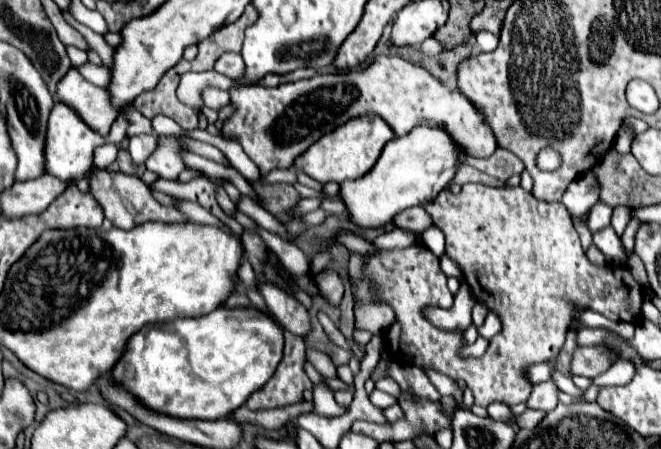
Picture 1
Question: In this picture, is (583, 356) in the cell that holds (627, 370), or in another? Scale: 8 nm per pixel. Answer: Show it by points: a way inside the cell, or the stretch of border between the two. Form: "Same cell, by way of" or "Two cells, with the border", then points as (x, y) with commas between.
Two cells, with the border (592, 380), (606, 372), (615, 363), (616, 359)

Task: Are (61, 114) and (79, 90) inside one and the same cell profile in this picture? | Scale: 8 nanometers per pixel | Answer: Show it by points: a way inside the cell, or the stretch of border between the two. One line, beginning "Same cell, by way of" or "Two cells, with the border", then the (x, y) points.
Two cells, with the border (56, 101), (65, 103), (72, 107), (72, 109), (75, 109), (76, 113), (101, 136), (106, 136), (110, 133), (112, 125), (116, 122), (120, 113)

